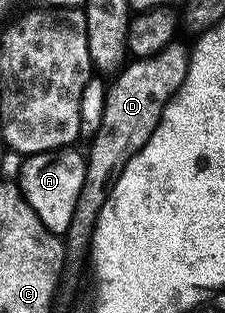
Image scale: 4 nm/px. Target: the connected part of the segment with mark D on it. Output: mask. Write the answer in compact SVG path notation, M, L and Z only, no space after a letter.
M176 40L154 56L133 59L126 68L124 66L116 74L119 75L115 82L109 83L102 126L98 129L98 133L93 135L90 152L88 150L86 154L84 187L81 189L80 199L77 200L72 223L64 235L66 256L69 261L74 262L78 254L82 253L87 231L92 229L91 219L97 218L95 210L102 209L103 204L106 203L113 179L117 177L124 163L151 138L163 108L184 82L190 63L190 50L188 46L185 47L180 43L181 41Z

